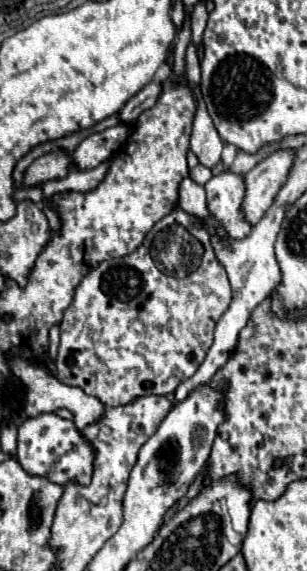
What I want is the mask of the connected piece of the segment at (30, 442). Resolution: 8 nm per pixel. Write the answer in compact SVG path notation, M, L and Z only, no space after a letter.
M40 413L36 417L26 419L18 427L18 451L16 459L22 469L32 477L44 477L56 485L78 483L86 487L92 481L96 449L92 443L76 429L74 421L62 419L56 413Z

